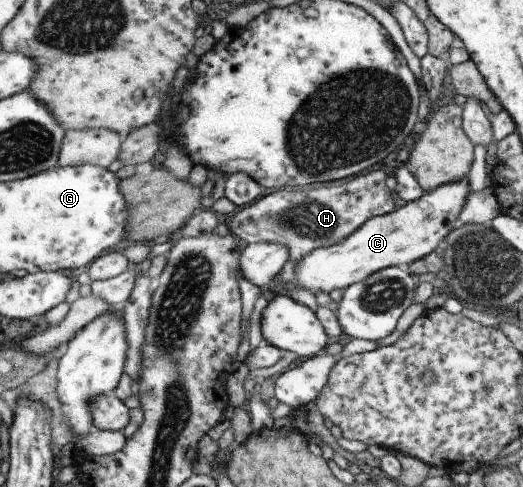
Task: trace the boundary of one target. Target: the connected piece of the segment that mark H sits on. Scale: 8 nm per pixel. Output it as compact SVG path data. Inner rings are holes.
M380 169L320 188L266 191L255 201L239 206L229 215L225 224L229 234L242 246L257 242L285 246L287 262L284 267L289 269L290 265L294 267L310 251L338 244L369 218L392 212L395 207L390 191L384 185L385 177L386 174Z

